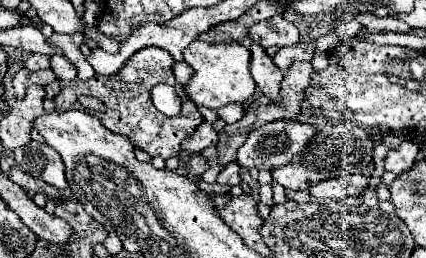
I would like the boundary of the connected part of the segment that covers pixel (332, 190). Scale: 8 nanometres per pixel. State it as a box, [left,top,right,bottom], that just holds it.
[307,175,369,199]

